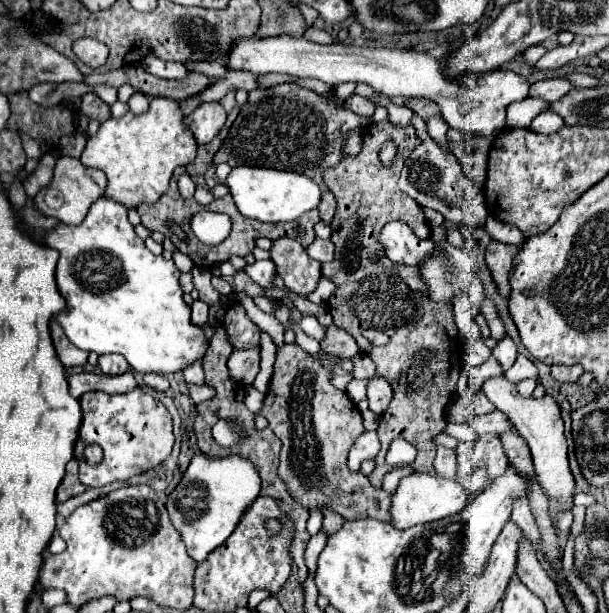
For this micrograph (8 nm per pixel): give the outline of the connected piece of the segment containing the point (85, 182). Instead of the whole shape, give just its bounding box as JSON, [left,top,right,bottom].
[34,156,108,226]

